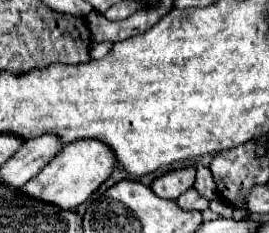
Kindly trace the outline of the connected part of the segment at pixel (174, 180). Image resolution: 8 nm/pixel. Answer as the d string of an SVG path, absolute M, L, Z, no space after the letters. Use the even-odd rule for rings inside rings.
M192 167L178 169L158 177L150 187L162 199L178 199L184 191L188 191L194 185L194 177L196 177L196 169Z

